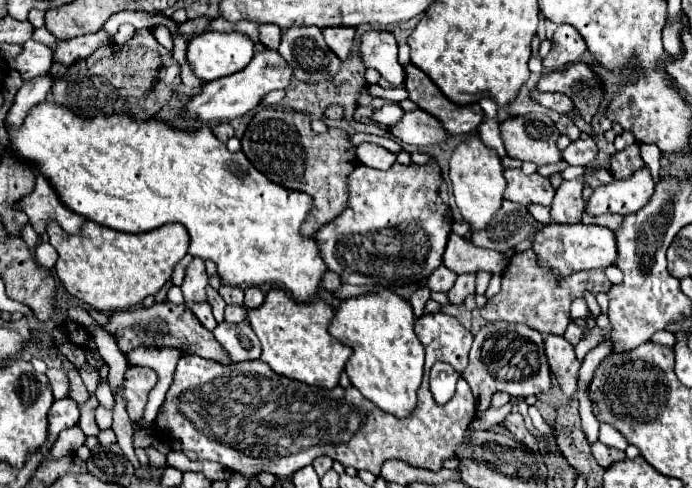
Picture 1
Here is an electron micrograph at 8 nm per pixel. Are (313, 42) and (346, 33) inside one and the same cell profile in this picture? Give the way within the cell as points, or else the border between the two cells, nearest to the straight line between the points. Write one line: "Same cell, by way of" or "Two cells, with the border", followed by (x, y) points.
Two cells, with the border (321, 29), (326, 44), (342, 61)

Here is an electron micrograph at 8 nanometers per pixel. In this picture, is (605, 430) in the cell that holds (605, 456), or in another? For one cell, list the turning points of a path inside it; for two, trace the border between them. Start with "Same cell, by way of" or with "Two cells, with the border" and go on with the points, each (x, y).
Two cells, with the border (599, 441), (602, 441), (604, 444), (606, 444), (606, 446), (611, 446), (612, 448), (625, 451)

